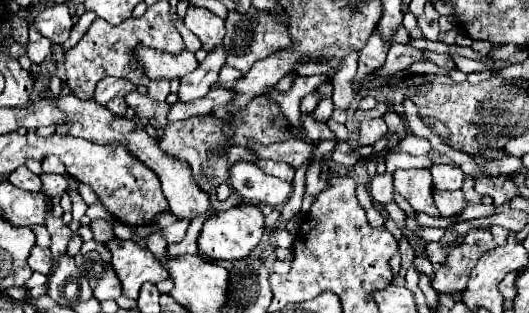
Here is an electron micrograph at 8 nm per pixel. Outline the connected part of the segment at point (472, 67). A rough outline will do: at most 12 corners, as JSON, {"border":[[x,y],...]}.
{"border":[[451,53],[456,68],[466,74],[490,69],[478,60]]}

